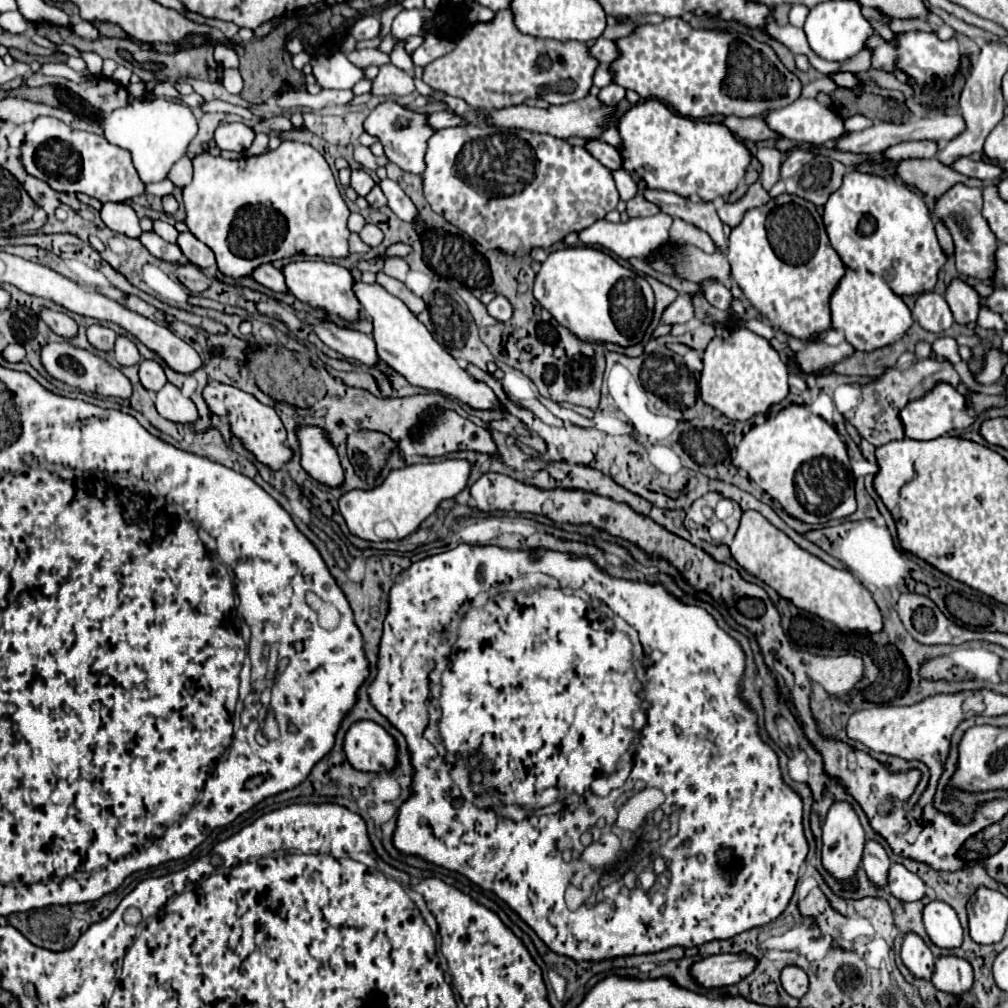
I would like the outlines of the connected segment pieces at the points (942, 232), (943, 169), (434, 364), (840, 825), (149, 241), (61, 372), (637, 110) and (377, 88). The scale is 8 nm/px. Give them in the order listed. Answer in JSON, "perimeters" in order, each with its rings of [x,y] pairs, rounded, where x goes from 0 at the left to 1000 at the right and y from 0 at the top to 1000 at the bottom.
{"perimeters":[[[[929,217],[929,231],[931,231],[931,239],[933,239],[935,247],[940,251],[940,255],[944,255],[944,249],[946,249],[944,233],[942,233],[942,229],[940,229],[940,225],[937,223],[935,217]]],[[[929,156],[909,158],[909,160],[893,160],[889,164],[891,164],[893,180],[899,184],[909,184],[921,197],[935,195],[948,182],[956,182],[960,186],[976,186],[976,180],[948,172],[946,168],[935,164]]],[[[351,281],[351,293],[355,295],[359,307],[369,316],[369,336],[373,340],[373,350],[379,360],[395,368],[405,376],[405,380],[413,384],[421,384],[427,388],[437,388],[442,392],[450,392],[452,396],[464,400],[470,406],[496,406],[496,400],[488,386],[482,380],[476,380],[468,376],[462,366],[458,366],[450,354],[440,348],[429,330],[421,324],[419,318],[415,318],[413,311],[409,311],[395,295],[387,293],[381,285],[373,281]]],[[[827,795],[821,805],[815,824],[817,824],[817,828],[815,828],[815,834],[817,834],[815,856],[817,856],[817,860],[831,872],[837,872],[837,874],[845,872],[849,866],[849,860],[855,856],[855,840],[859,834],[857,822],[853,818],[853,813],[851,813],[847,801],[841,795]]],[[[143,229],[143,231],[139,233],[139,241],[141,241],[151,253],[155,253],[155,255],[159,255],[159,257],[163,257],[163,259],[173,259],[173,261],[177,261],[177,259],[183,257],[183,253],[181,253],[181,249],[179,249],[179,245],[177,245],[175,241],[163,239],[163,237],[157,235],[153,229]]],[[[58,338],[58,340],[42,342],[40,354],[42,354],[44,366],[54,376],[58,376],[58,378],[62,378],[65,382],[71,382],[71,384],[77,384],[77,386],[89,388],[89,390],[95,388],[95,390],[107,392],[107,394],[121,394],[121,396],[125,396],[125,394],[131,392],[131,382],[129,382],[127,374],[117,364],[111,364],[105,356],[97,354],[95,350],[79,346],[79,344],[73,344],[67,338]]],[[[651,98],[625,106],[615,116],[613,128],[621,144],[615,152],[621,170],[631,170],[645,188],[669,189],[677,195],[692,193],[698,199],[706,199],[710,193],[724,193],[746,160],[744,148],[720,124],[677,116]]],[[[379,64],[375,76],[371,78],[369,94],[393,94],[395,96],[395,94],[405,94],[411,88],[413,88],[411,78],[403,70],[391,64]]]]}

